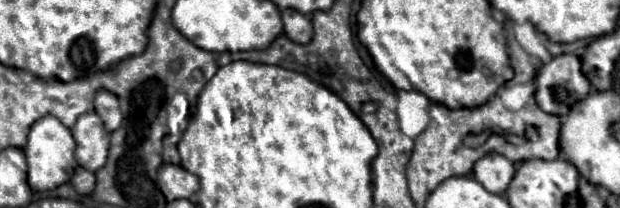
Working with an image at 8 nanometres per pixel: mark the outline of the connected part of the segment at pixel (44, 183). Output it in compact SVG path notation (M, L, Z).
M45 115L43 119L37 119L31 125L29 139L27 139L27 145L25 145L23 151L25 151L25 157L27 157L27 165L29 165L27 181L29 181L29 187L33 191L49 191L49 189L55 189L55 187L67 183L71 179L75 167L77 167L73 135L53 115Z

